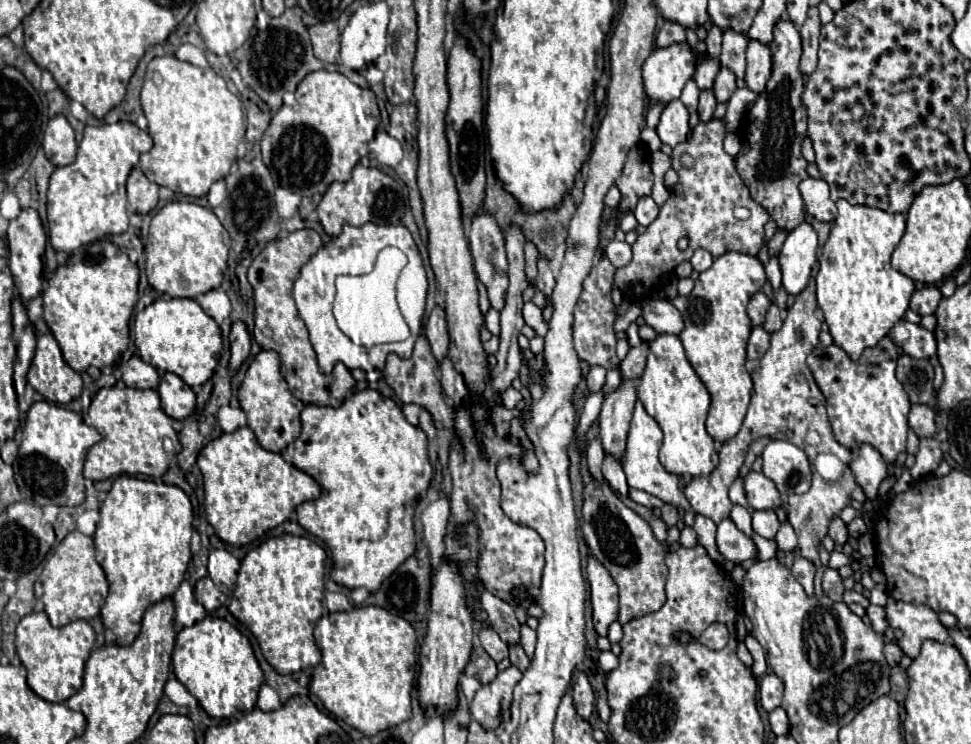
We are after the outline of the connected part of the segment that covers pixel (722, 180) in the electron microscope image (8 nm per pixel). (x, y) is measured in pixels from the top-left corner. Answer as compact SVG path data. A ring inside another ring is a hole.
M712 118L710 122L698 122L694 132L680 142L672 152L672 168L678 172L678 184L670 190L668 200L662 204L658 218L646 228L644 234L632 244L634 258L624 268L614 274L614 288L618 288L630 304L650 300L654 294L664 290L674 278L674 268L688 262L696 248L706 248L712 256L722 256L724 252L748 252L756 256L764 244L764 224L768 222L768 212L754 202L744 180L736 170L736 156L726 154L722 142L728 134L726 122L722 118ZM688 152L694 158L694 168L686 170L680 164L680 154ZM744 206L750 210L748 220L738 220L734 208ZM682 236L690 238L690 246L682 252L678 250L678 240Z

